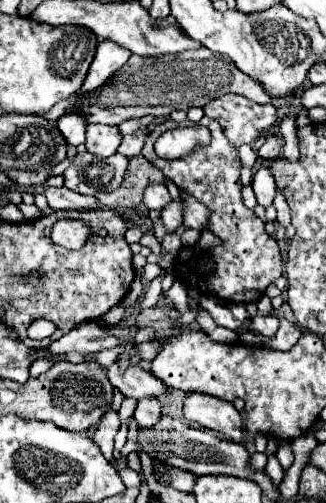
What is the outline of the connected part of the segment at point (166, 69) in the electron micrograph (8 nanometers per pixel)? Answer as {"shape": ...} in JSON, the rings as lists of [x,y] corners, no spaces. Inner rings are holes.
{"shape":[[[199,47],[199,49],[191,49],[191,51],[183,51],[183,53],[177,53],[177,55],[157,55],[157,57],[141,57],[141,55],[131,55],[129,61],[113,75],[109,77],[109,81],[101,87],[101,89],[95,89],[93,93],[87,93],[87,95],[81,95],[81,93],[75,93],[73,97],[65,99],[65,101],[59,101],[57,105],[53,105],[53,109],[49,109],[49,113],[41,113],[41,117],[45,117],[47,121],[53,121],[57,123],[57,119],[61,119],[65,113],[73,111],[73,109],[79,109],[87,119],[87,123],[105,123],[105,125],[119,125],[121,121],[127,121],[127,119],[139,119],[143,115],[153,115],[153,117],[169,117],[171,111],[175,109],[181,109],[181,111],[187,111],[191,107],[203,107],[207,105],[209,101],[217,99],[217,97],[223,97],[225,93],[237,93],[237,95],[243,95],[243,97],[249,97],[251,101],[255,101],[257,105],[265,105],[271,101],[269,93],[265,93],[263,85],[259,81],[253,81],[249,75],[241,73],[233,61],[229,61],[229,57],[223,57],[221,53],[213,53],[205,47]]]}

